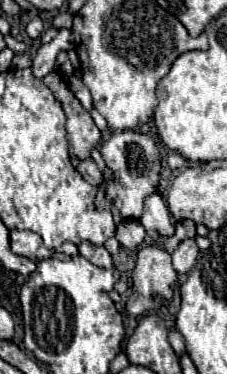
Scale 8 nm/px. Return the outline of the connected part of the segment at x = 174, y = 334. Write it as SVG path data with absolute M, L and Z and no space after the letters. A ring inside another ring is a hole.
M172 328L172 330L170 330L170 334L168 334L168 342L170 342L170 346L174 348L174 352L176 352L178 356L186 356L184 338L182 338L182 334L180 334L176 328Z

